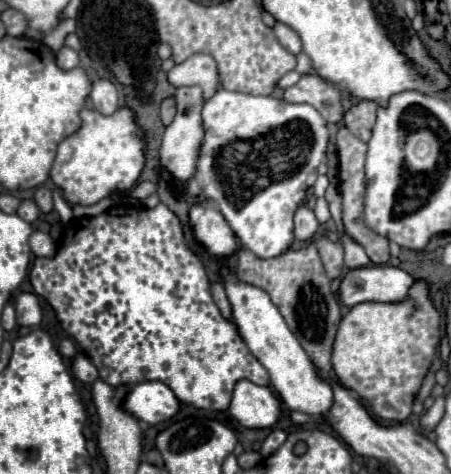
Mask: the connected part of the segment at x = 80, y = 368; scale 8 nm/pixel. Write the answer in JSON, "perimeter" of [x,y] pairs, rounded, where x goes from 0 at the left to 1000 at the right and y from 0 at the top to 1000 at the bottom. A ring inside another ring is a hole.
{"perimeter":[[[171,743],[171,747],[166,747],[157,776],[162,776],[166,797],[180,802],[180,806],[206,806],[206,802],[220,797],[215,776],[206,772],[206,764],[202,764],[184,743]]]}

